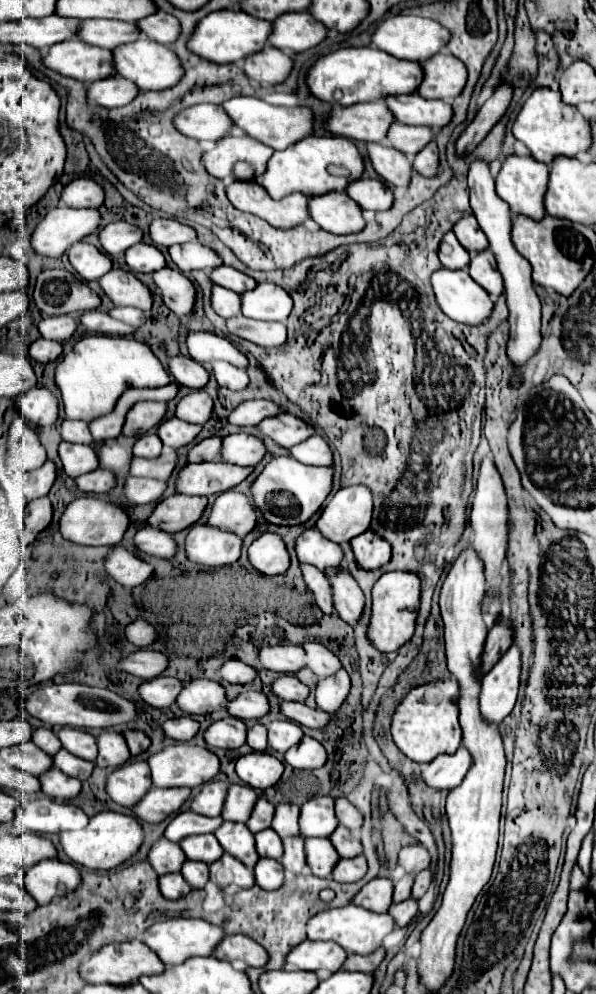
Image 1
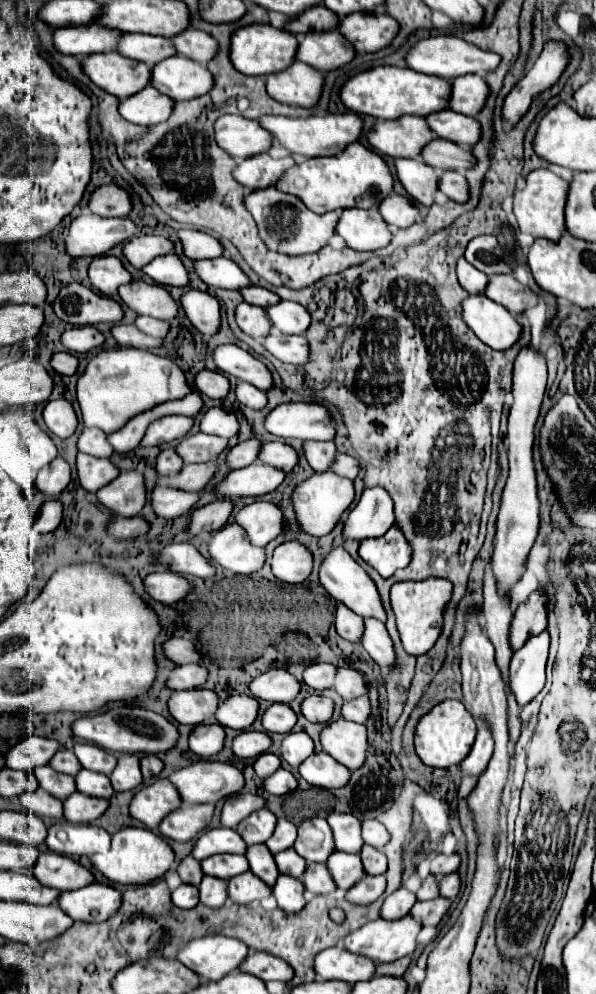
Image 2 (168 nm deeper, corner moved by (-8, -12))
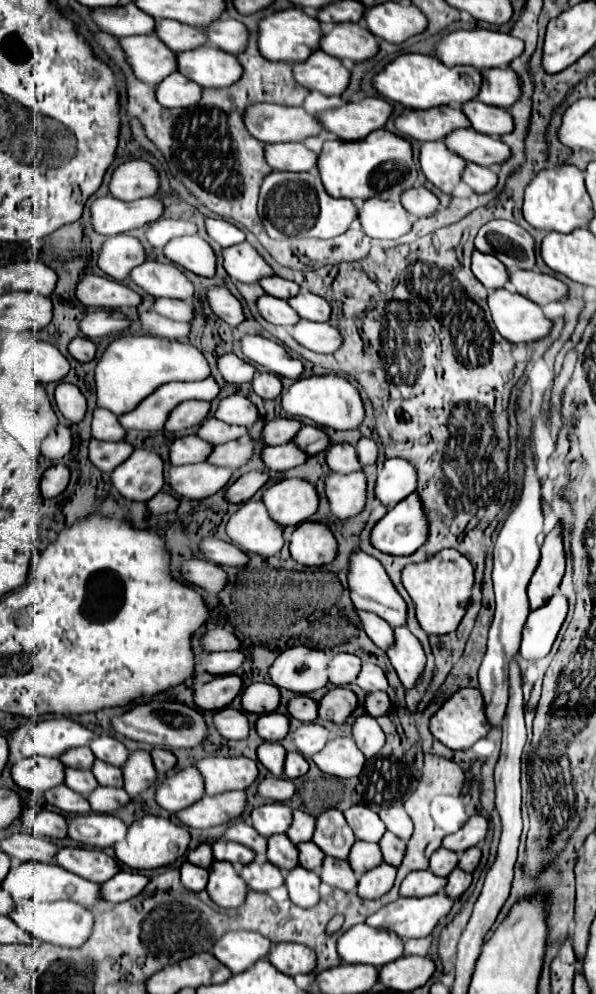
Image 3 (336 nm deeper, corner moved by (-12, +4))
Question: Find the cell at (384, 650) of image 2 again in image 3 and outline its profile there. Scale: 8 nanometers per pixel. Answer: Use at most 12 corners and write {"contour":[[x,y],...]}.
{"contour":[[405,626],[387,652],[401,684],[415,686],[425,652]]}

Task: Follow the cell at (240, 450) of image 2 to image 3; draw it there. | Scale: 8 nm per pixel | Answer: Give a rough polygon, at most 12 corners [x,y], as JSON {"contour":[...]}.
{"contour":[[291,418],[271,420],[263,426],[265,446],[287,444],[301,428]]}

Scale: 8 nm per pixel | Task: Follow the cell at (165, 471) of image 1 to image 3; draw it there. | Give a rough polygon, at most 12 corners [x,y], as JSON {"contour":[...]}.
{"contour":[[245,436],[213,446],[207,462],[213,466],[243,466],[253,452]]}

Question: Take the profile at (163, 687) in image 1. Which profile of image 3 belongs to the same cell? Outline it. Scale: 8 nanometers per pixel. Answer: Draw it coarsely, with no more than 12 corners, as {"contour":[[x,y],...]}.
{"contour":[[235,674],[193,686],[201,710],[225,708],[241,690]]}

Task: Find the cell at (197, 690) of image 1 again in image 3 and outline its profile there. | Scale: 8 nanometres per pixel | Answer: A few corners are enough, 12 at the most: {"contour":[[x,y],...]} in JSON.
{"contour":[[253,682],[241,692],[245,712],[269,714],[279,688]]}

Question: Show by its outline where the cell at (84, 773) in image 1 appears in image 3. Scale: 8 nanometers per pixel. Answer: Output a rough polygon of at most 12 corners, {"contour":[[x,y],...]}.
{"contour":[[95,760],[91,772],[101,786],[123,786],[121,768]]}

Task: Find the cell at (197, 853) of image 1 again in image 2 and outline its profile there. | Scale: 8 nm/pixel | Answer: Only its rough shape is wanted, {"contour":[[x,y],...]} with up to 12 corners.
{"contour":[[217,854],[201,862],[205,874],[229,880],[247,872],[245,856]]}

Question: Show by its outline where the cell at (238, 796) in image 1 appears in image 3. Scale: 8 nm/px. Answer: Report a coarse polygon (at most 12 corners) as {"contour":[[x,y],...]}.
{"contour":[[271,802],[251,812],[253,828],[265,838],[291,824],[291,808]]}

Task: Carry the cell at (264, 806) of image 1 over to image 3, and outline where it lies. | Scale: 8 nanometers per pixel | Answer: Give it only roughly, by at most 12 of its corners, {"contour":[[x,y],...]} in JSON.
{"contour":[[293,810],[285,834],[293,844],[311,840],[315,818]]}

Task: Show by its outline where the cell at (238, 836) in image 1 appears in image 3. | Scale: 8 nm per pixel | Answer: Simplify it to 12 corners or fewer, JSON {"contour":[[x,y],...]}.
{"contour":[[285,834],[267,838],[267,860],[287,872],[299,864]]}

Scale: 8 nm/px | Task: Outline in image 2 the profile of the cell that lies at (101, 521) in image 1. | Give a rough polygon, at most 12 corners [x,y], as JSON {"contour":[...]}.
{"contour":[[115,516],[107,532],[119,540],[137,538],[149,530],[141,516]]}

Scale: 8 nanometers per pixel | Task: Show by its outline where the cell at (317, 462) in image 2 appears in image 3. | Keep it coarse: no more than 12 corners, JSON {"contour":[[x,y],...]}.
{"contour":[[345,442],[331,444],[327,464],[335,472],[361,470],[357,452]]}

